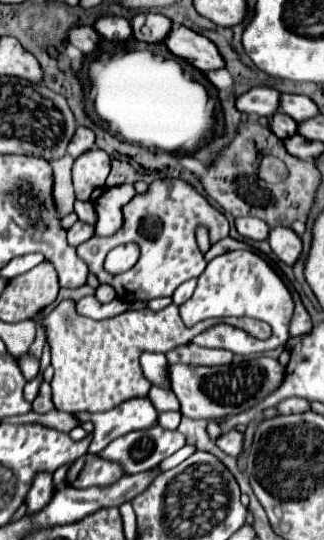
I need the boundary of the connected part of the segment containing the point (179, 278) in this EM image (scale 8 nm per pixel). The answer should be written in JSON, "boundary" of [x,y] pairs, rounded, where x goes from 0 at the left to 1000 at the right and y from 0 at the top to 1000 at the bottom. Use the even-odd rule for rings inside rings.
{"boundary":[[[552,330],[485,333],[460,344],[454,356],[417,359],[417,367],[392,381],[380,381],[380,404],[386,404],[386,415],[361,433],[336,441],[312,441],[312,437],[275,441],[269,448],[238,456],[238,474],[275,493],[287,507],[299,507],[306,522],[349,530],[361,541],[361,552],[386,563],[404,563],[417,556],[460,559],[472,552],[528,548],[552,526],[565,526],[571,519],[608,515],[633,500],[639,485],[602,441],[602,426],[614,419],[633,419],[645,426],[651,448],[670,448],[707,437],[701,404],[664,381],[651,381],[639,367],[602,352],[602,344]],[[392,448],[423,448],[435,456],[429,485],[380,507],[330,504],[318,496],[318,481],[330,467]]]}

